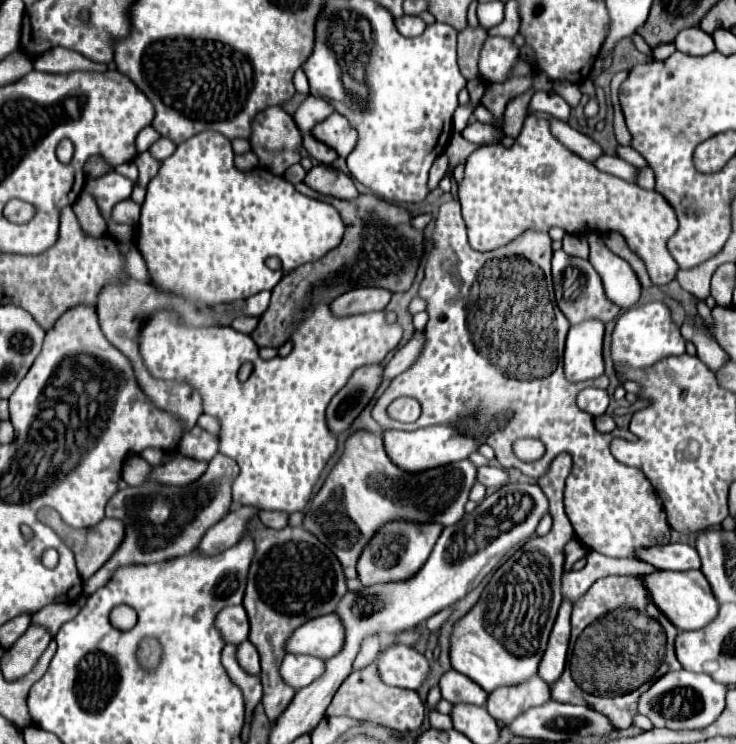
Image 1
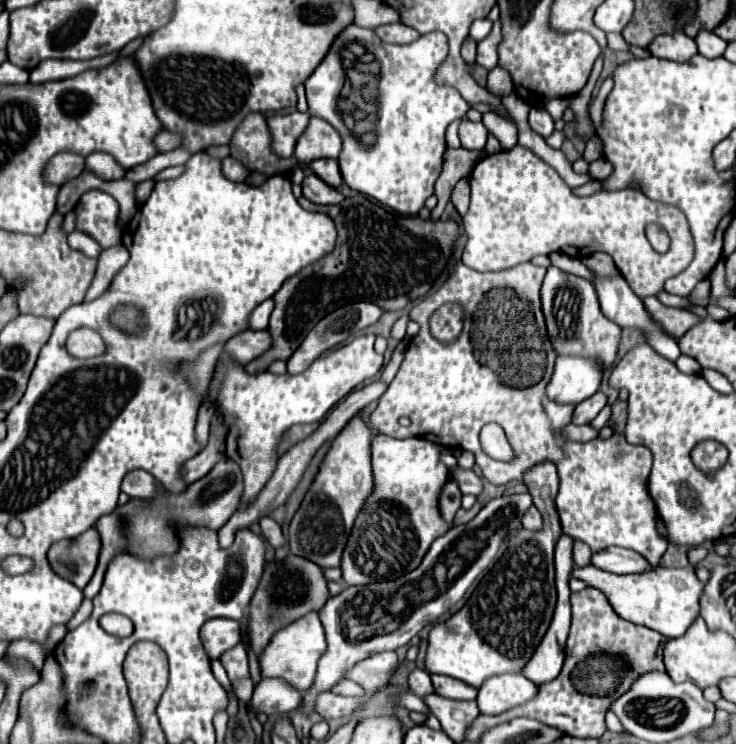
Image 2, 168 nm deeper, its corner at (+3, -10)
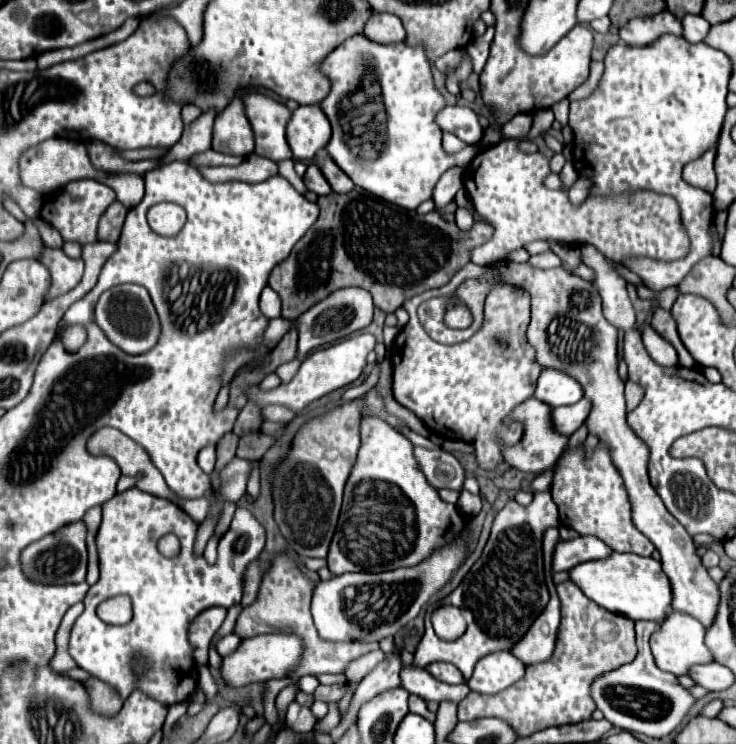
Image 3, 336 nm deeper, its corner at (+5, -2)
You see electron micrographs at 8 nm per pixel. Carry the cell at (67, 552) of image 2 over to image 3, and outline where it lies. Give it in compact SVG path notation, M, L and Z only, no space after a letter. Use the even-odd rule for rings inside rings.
M83 521L69 523L55 533L31 543L21 553L21 569L25 571L25 577L35 583L45 585L65 585L65 583L81 583L85 581L87 573L87 547L85 547L85 535L87 527Z

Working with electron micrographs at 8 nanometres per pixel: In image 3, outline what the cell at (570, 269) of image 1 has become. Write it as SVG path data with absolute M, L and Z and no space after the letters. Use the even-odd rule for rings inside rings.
M493 263L489 273L481 279L467 279L459 289L457 297L471 309L473 325L469 329L449 329L443 323L443 301L431 299L419 305L419 321L423 329L437 341L445 345L461 343L475 335L483 323L483 301L489 293L489 287L495 283L495 273L499 273L505 285L521 287L531 295L531 323L527 329L527 341L535 349L535 359L541 367L561 369L567 375L573 375L581 383L585 397L591 401L591 413L585 421L589 435L595 435L599 443L609 447L609 455L613 465L621 473L625 483L633 525L643 531L643 535L657 547L661 553L661 565L669 583L673 587L673 609L689 613L703 627L711 627L717 617L719 603L719 587L709 577L707 569L701 565L701 559L695 555L695 545L691 535L681 527L681 523L665 509L661 497L653 491L647 475L647 445L629 429L625 419L625 397L623 397L623 381L617 373L617 329L603 317L601 313L601 297L593 283L573 275L565 267L555 269L537 269L529 263Z

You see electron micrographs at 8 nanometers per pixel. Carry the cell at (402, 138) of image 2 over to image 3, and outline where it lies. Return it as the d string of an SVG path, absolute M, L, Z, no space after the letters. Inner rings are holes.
M355 35L325 59L321 71L331 79L331 91L321 101L321 109L333 127L331 141L325 149L357 187L403 209L417 209L423 201L431 199L439 177L447 169L465 167L476 156L473 145L467 145L467 149L455 155L447 155L441 147L441 129L435 123L435 113L445 107L445 99L433 85L431 67L423 47L409 47L405 43L379 45L363 35Z

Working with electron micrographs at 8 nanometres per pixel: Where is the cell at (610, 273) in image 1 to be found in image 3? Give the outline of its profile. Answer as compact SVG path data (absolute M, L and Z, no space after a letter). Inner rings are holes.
M647 327L643 331L643 345L647 349L647 353L653 357L653 361L657 365L663 367L675 367L679 365L677 361L677 351L673 349L673 345L669 341L665 341L657 331L653 331L651 327Z

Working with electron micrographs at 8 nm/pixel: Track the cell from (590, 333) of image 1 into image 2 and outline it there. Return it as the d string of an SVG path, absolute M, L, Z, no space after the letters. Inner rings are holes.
M561 355L547 385L549 399L557 403L581 403L595 395L601 385L603 367L597 359L583 355Z

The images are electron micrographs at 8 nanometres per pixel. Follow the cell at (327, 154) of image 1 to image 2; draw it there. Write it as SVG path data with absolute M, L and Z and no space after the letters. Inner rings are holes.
M315 159L309 163L311 171L315 175L319 175L325 183L329 183L331 187L339 187L341 185L341 171L339 171L339 163L337 159Z

